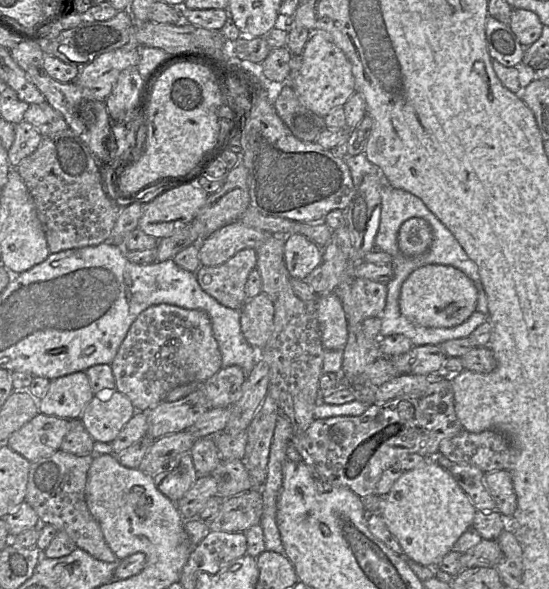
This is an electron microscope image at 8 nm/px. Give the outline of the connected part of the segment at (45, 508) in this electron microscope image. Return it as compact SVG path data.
M59 449L48 457L32 462L25 502L36 511L41 524L50 524L58 531L66 532L76 547L104 562L120 561L107 545L98 522L86 504L87 474L93 459L94 454L76 455Z

